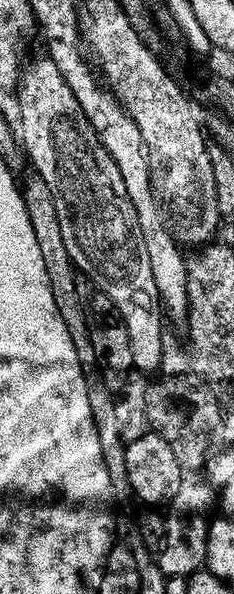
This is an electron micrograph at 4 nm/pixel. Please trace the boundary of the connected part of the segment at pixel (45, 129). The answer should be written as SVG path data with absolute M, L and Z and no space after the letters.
M49 57L41 58L36 60L35 63L27 62L25 64L20 75L20 86L16 91L16 94L18 94L18 115L22 118L22 131L20 127L21 146L24 148L32 167L34 163L33 170L52 189L52 197L56 201L56 217L60 217L60 233L64 233L64 245L68 249L75 268L85 278L91 279L104 293L108 293L108 297L112 297L120 317L124 317L124 325L128 329L128 341L132 341L132 361L135 368L139 372L141 370L151 371L151 373L157 372L161 368L164 354L164 342L162 343L164 308L162 300L158 298L158 290L156 289L156 281L152 277L152 265L148 261L148 253L144 250L144 237L140 237L140 221L136 221L136 209L132 209L132 201L128 201L128 189L124 189L124 181L120 177L120 169L116 169L116 161L112 161L112 157L108 157L108 149L104 149L100 137L96 137L96 129L92 129L88 117L84 117L84 109L80 109L80 104L77 103L72 89L68 89L64 77L60 77L60 69L56 69L56 65Z

